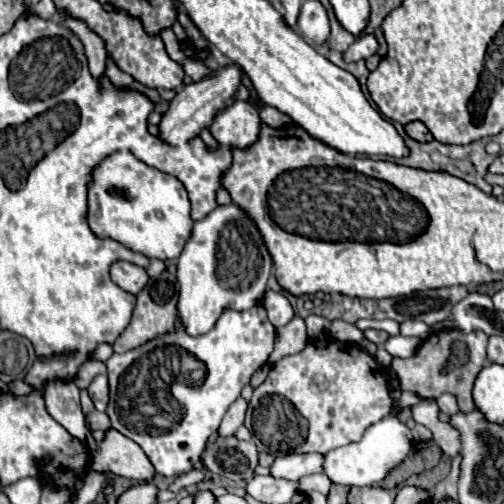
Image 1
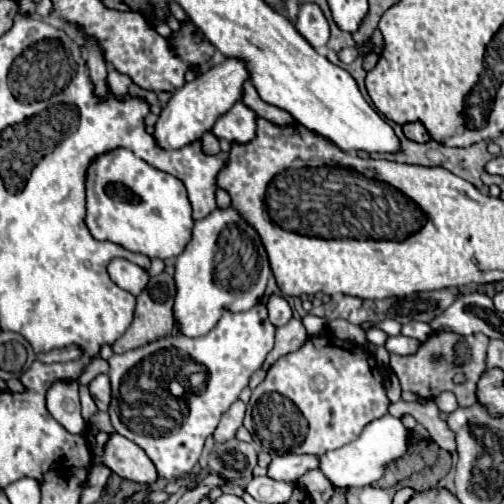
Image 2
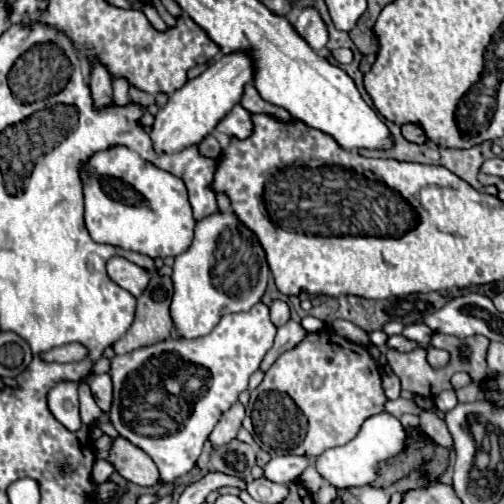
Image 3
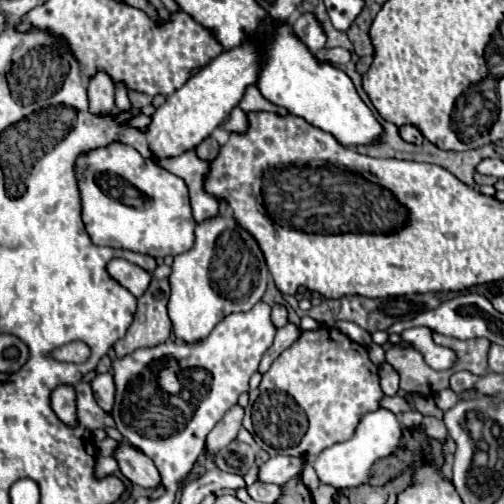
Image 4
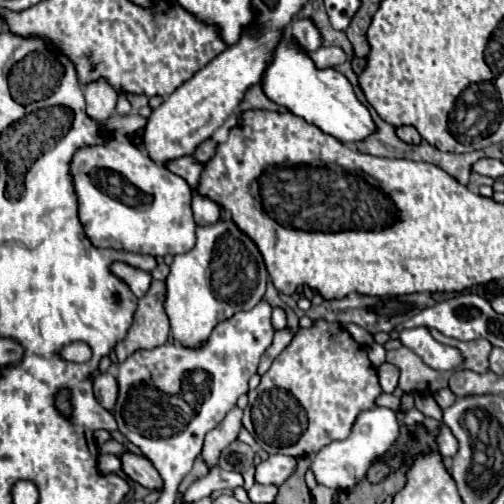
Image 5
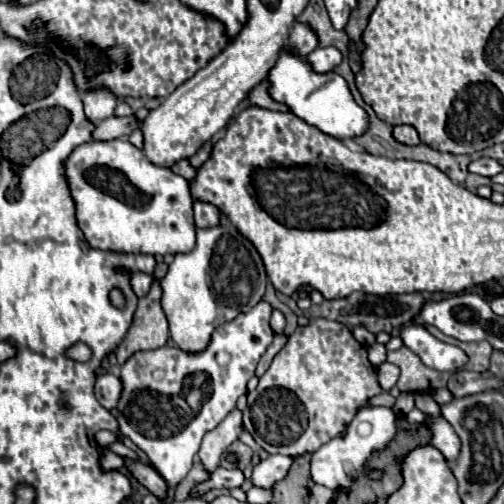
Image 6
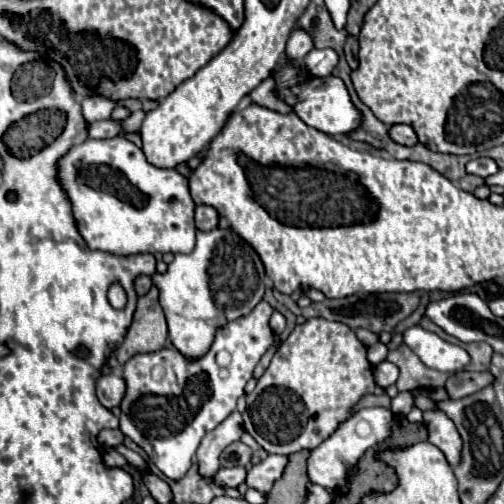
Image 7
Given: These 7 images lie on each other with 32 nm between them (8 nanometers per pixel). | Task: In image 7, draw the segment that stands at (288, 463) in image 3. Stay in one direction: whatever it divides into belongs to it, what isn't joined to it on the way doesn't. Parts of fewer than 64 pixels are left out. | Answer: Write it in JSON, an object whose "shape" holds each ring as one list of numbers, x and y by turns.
{"shape":[[268,454,266,460,262,460,260,464,250,468,250,472,246,476,246,484,260,492,268,492,272,488,272,484,282,476,286,462,288,462,286,456]]}

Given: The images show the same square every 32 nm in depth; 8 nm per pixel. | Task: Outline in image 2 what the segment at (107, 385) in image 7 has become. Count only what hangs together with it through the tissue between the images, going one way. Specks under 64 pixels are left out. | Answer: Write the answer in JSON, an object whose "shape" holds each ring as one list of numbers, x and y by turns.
{"shape":[[100,374,88,384,88,388,90,388,90,394,92,394,96,406,102,412,106,412,108,404,110,404,110,378,106,374]]}

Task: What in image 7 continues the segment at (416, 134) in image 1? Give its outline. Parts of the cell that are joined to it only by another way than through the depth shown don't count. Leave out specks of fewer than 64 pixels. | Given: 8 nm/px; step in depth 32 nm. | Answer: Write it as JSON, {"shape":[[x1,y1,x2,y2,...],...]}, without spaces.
{"shape":[[394,124,394,126,390,126,388,134,392,136,392,140,396,144,402,144,402,146,414,146,418,142,416,132,408,124]]}

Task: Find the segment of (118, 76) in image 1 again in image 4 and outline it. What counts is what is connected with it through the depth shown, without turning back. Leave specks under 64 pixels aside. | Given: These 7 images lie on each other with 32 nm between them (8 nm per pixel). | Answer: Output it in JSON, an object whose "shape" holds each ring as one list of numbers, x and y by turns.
{"shape":[[116,84,116,110,120,112,128,112,130,108,130,100,128,100,128,92,124,84]]}

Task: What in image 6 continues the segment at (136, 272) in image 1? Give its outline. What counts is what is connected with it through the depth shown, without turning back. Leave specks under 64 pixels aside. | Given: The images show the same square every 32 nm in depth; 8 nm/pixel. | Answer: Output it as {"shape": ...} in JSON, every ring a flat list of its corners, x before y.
{"shape":[[138,272,138,274,132,274,130,276,130,284,132,284,132,290,136,292,136,296,140,298,140,296,144,296,148,290,150,290,150,284,152,284,152,276,148,276,148,274,142,274,142,272]]}

